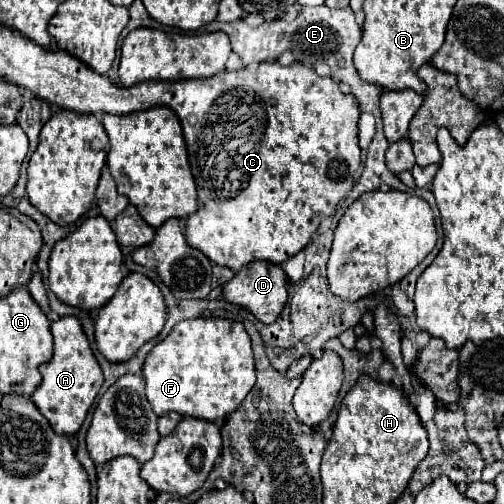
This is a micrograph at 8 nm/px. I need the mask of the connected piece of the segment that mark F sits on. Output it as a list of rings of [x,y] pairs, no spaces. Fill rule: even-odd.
[[[218,317],[184,319],[150,351],[142,375],[148,401],[158,417],[176,411],[212,423],[222,421],[238,409],[256,383],[250,337],[244,325],[236,321]]]

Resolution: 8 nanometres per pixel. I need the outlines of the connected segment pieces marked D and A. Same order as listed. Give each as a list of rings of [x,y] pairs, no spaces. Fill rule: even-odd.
[[[254,261],[248,263],[246,267],[242,267],[224,287],[222,287],[222,297],[228,303],[240,305],[244,309],[248,309],[258,321],[262,323],[274,323],[276,317],[280,315],[286,299],[288,299],[288,279],[286,273],[280,269],[280,265],[274,263],[266,263],[266,261]]]
[[[60,317],[52,323],[54,335],[54,357],[50,363],[40,367],[42,385],[34,391],[32,401],[40,413],[50,421],[50,427],[62,435],[76,435],[84,423],[98,391],[104,381],[102,369],[90,349],[90,343],[82,331],[82,325],[76,317]]]

